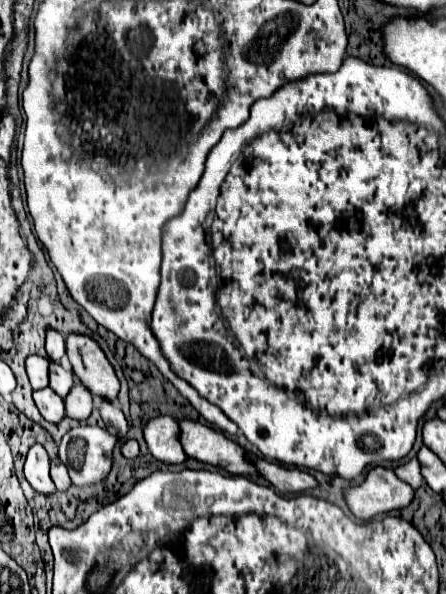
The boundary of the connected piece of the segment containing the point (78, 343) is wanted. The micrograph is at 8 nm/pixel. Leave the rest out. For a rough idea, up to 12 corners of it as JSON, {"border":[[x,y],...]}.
{"border":[[67,336],[77,378],[95,396],[115,400],[119,380],[101,346]]}

